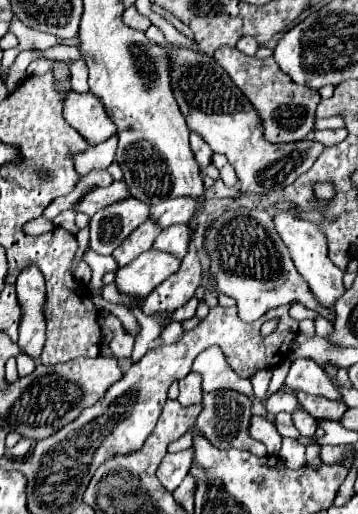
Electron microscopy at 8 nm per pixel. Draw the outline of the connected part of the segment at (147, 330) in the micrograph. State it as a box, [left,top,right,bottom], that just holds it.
[132,307,160,362]

